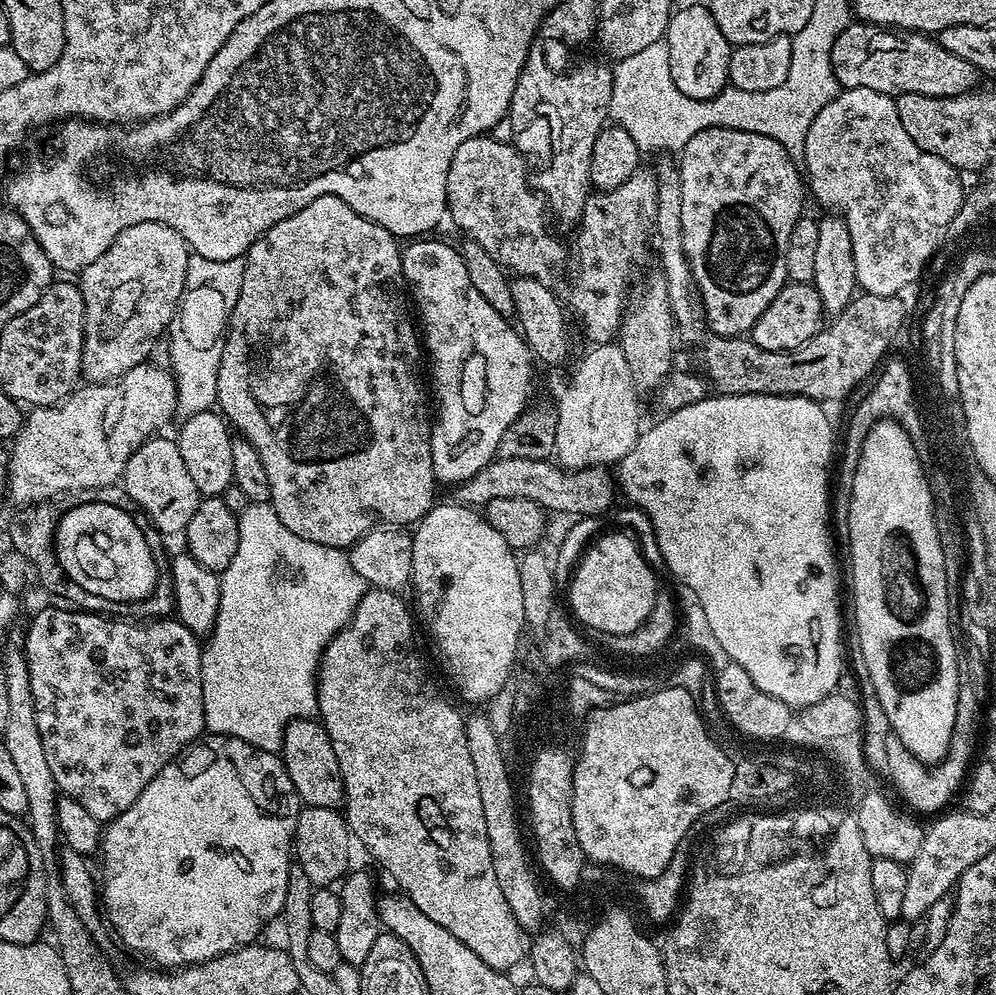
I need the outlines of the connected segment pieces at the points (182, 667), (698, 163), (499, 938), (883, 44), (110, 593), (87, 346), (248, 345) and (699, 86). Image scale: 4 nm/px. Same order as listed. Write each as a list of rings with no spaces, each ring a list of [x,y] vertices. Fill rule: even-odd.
[[[45,606],[32,620],[28,637],[22,643],[22,651],[28,659],[30,690],[34,694],[34,710],[38,718],[38,734],[42,734],[42,746],[46,750],[46,762],[50,762],[50,774],[54,774],[57,789],[72,800],[82,802],[90,814],[101,822],[112,820],[122,814],[150,786],[150,778],[162,770],[187,744],[199,740],[204,727],[204,699],[202,698],[202,655],[201,641],[193,632],[186,630],[175,618],[153,619],[151,622],[133,623],[127,620],[96,615],[93,612],[73,610],[71,607],[58,609]]]
[[[729,128],[698,130],[698,134],[694,134],[694,138],[690,138],[690,142],[686,142],[686,146],[679,149],[678,167],[682,182],[682,246],[685,247],[685,256],[693,274],[693,282],[696,283],[696,288],[700,293],[707,323],[717,336],[744,336],[751,333],[754,322],[762,318],[762,310],[766,310],[766,306],[774,302],[778,290],[782,290],[784,285],[789,283],[786,274],[786,246],[790,243],[790,230],[794,230],[794,226],[800,221],[805,211],[806,184],[802,179],[801,169],[797,161],[792,160],[790,154],[786,154],[786,150],[774,138],[766,138],[766,134],[754,134],[746,130],[730,130]]]
[[[372,588],[365,591],[364,596],[360,599],[360,605],[356,607],[356,612],[352,615],[352,619],[348,621],[348,626],[340,631],[333,639],[324,647],[320,658],[320,666],[318,669],[318,683],[316,686],[316,707],[318,709],[319,719],[324,725],[326,734],[330,734],[330,746],[334,746],[334,754],[338,758],[338,770],[342,774],[342,782],[344,783],[344,803],[342,811],[344,818],[348,822],[348,831],[354,837],[357,845],[368,848],[368,852],[396,879],[396,884],[401,893],[407,896],[410,902],[414,902],[414,906],[418,906],[418,910],[422,910],[422,914],[426,914],[426,918],[430,918],[433,922],[438,922],[438,926],[442,926],[442,930],[450,930],[450,934],[454,934],[454,938],[458,938],[458,942],[462,942],[466,946],[470,946],[470,950],[474,950],[474,954],[478,954],[478,958],[482,958],[482,962],[486,962],[486,966],[490,966],[499,972],[508,972],[512,970],[519,960],[523,961],[526,956],[526,932],[521,928],[520,923],[514,918],[514,914],[510,910],[510,906],[506,902],[506,894],[502,894],[502,886],[498,886],[498,877],[494,874],[494,862],[492,861],[492,851],[490,850],[490,838],[486,838],[486,817],[482,815],[482,794],[478,794],[478,774],[474,774],[474,761],[470,759],[470,746],[466,746],[466,730],[464,729],[465,717],[460,716],[460,712],[448,700],[440,697],[440,692],[434,685],[428,681],[428,676],[423,672],[424,664],[420,661],[418,653],[412,649],[412,620],[414,624],[414,612],[411,607],[404,605],[403,595],[395,592],[388,592],[384,588]]]
[[[853,22],[834,42],[832,51],[832,69],[837,85],[845,88],[865,88],[878,90],[878,94],[886,94],[893,98],[902,94],[922,94],[923,96],[957,96],[963,92],[971,92],[977,87],[978,69],[966,58],[958,58],[958,54],[950,54],[940,45],[939,39],[922,32],[910,32],[895,28],[882,28],[878,24]]]
[[[100,504],[78,506],[66,513],[60,519],[55,535],[56,561],[60,563],[64,576],[82,590],[101,595],[111,602],[134,603],[151,595],[156,584],[154,557],[132,515],[127,508]]]
[[[138,222],[138,226],[130,226],[126,230],[122,230],[122,234],[118,234],[118,238],[114,238],[114,242],[110,242],[110,250],[106,250],[106,254],[102,254],[102,258],[97,258],[94,262],[90,262],[90,266],[86,266],[84,271],[79,273],[78,283],[80,285],[80,293],[84,299],[84,349],[82,350],[82,366],[80,370],[85,381],[107,382],[116,380],[122,374],[126,374],[126,370],[145,363],[151,357],[148,355],[151,354],[152,347],[156,344],[156,339],[160,335],[161,339],[169,331],[176,315],[176,310],[180,306],[180,295],[184,292],[189,255],[188,243],[182,238],[182,234],[178,234],[170,226],[159,224],[158,222]]]
[[[314,198],[314,202],[310,202],[302,210],[270,226],[270,230],[266,230],[263,236],[249,246],[244,260],[242,290],[228,317],[228,337],[224,339],[222,362],[218,366],[216,404],[219,411],[229,425],[243,439],[248,440],[250,446],[254,446],[254,450],[258,450],[258,455],[262,457],[262,466],[266,466],[266,474],[270,477],[270,503],[282,526],[286,526],[286,530],[294,530],[298,538],[318,542],[327,548],[347,550],[358,543],[371,528],[415,525],[438,500],[438,481],[432,461],[434,416],[430,411],[430,392],[426,387],[425,377],[424,380],[420,377],[422,340],[410,307],[410,289],[404,279],[404,263],[400,257],[402,248],[396,244],[399,244],[397,237],[346,206],[342,198]]]
[[[707,3],[677,7],[668,23],[666,43],[670,78],[674,78],[674,86],[678,86],[686,98],[709,100],[729,87],[728,71],[733,45],[729,44],[726,34],[718,30],[718,22],[714,22],[714,14],[710,14]]]

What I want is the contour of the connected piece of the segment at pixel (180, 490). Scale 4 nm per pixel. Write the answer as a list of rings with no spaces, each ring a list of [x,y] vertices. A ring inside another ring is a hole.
[[[153,438],[140,444],[134,454],[126,462],[122,485],[126,494],[136,503],[136,508],[144,512],[152,520],[165,537],[183,533],[184,528],[194,518],[194,510],[198,510],[202,499],[198,486],[186,471],[186,462],[182,462],[182,454],[178,450],[175,439],[160,440]]]

